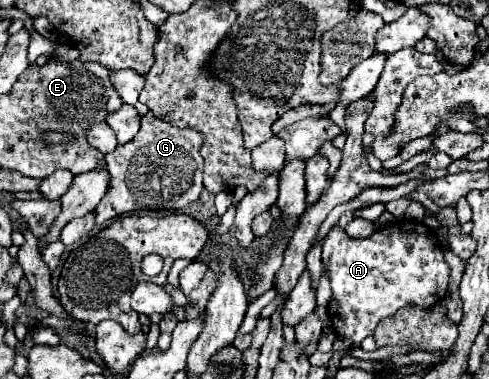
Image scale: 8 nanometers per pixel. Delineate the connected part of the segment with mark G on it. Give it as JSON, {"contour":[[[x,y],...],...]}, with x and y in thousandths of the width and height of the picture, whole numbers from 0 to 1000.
{"contour":[[[311,293],[290,309],[290,335],[282,356],[258,383],[241,383],[229,404],[217,409],[217,441],[225,451],[225,493],[204,541],[196,546],[196,594],[233,578],[237,567],[254,567],[266,557],[344,557],[364,562],[376,546],[389,546],[405,530],[417,488],[417,420],[409,414],[409,388],[417,377],[417,356],[401,340],[352,335],[348,325],[323,314]]]}

